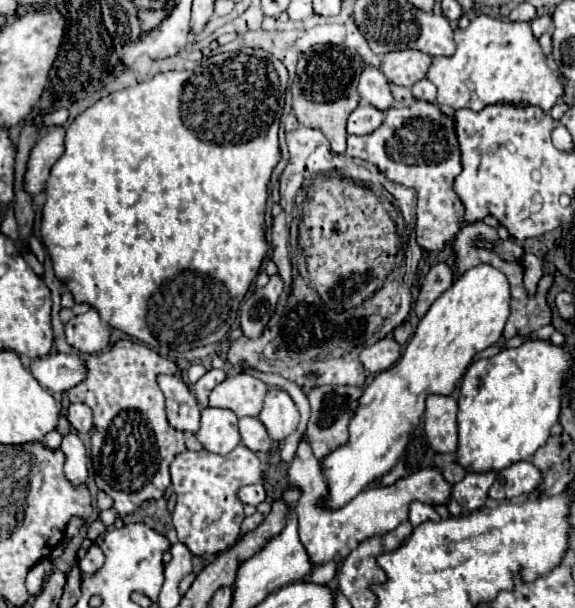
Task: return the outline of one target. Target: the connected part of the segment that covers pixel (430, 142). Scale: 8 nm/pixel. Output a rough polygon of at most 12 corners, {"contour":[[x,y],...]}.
{"contour":[[414,100],[348,156],[418,192],[416,236],[442,252],[464,226],[454,116]]}

